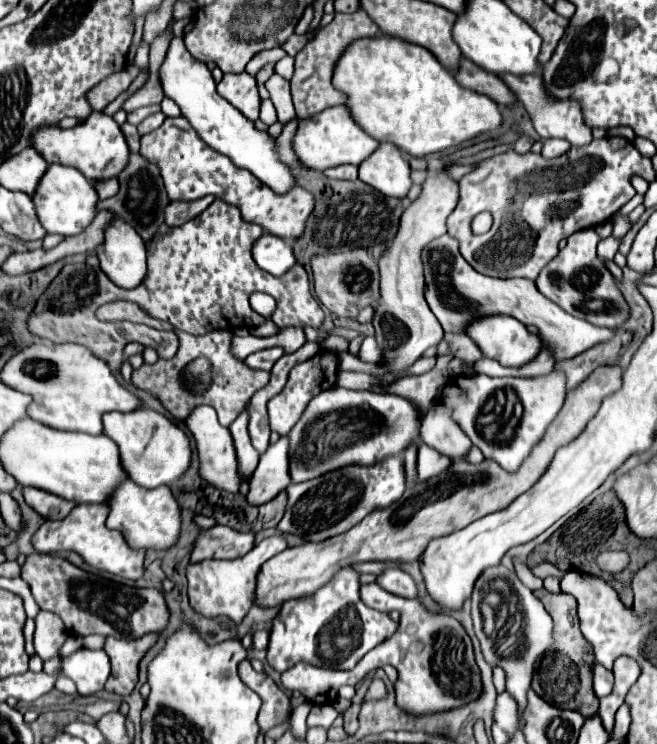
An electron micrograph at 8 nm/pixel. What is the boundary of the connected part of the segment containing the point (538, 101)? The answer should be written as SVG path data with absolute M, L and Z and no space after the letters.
M504 74L500 78L504 80L504 84L508 84L508 88L512 88L512 92L516 92L516 98L524 104L524 108L530 114L532 124L534 124L534 128L536 128L536 132L542 140L562 138L562 140L568 140L576 148L586 146L588 142L592 142L592 130L582 120L580 104L576 104L574 100L554 100L554 98L550 98L546 94L538 74L524 74L524 76Z

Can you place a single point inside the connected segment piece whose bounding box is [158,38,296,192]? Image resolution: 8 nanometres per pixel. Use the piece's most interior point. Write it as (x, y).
(187, 81)

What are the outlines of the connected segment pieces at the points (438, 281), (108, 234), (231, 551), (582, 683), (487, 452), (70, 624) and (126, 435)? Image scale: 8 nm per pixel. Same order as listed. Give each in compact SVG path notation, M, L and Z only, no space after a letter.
M444 234L432 244L428 244L422 250L422 264L424 264L424 296L442 324L444 332L462 332L468 322L472 322L478 316L492 316L492 314L506 314L514 316L526 326L536 326L540 330L540 338L548 342L548 346L554 350L556 360L574 358L576 354L588 350L590 346L604 342L612 338L612 330L592 326L586 320L576 320L574 316L568 316L560 306L552 304L542 296L534 284L534 280L528 278L488 278L484 274L478 274L470 268L470 264L462 258L458 250L456 238L450 234Z
M120 218L108 224L96 256L102 272L120 288L136 288L146 276L146 244L134 228Z
M212 526L196 536L190 552L190 562L202 562L208 558L240 558L252 548L254 534L236 532L228 526Z
M542 590L540 600L548 614L554 620L552 636L554 642L546 650L546 654L538 660L538 680L544 690L544 698L550 700L558 708L570 708L580 712L582 716L592 716L598 712L598 698L592 690L592 666L594 666L594 654L590 642L582 636L580 624L578 624L578 614L576 614L576 600L570 594L552 594Z
M552 370L550 374L536 378L492 378L486 374L450 376L442 388L440 402L450 408L452 420L486 458L492 458L504 470L514 472L560 412L564 396L566 376L562 370Z
M30 554L22 566L22 578L28 582L40 610L54 612L62 618L70 634L102 634L126 640L138 640L150 632L162 632L168 624L170 610L164 594L156 588L132 588L118 582L82 572L64 558L50 554Z
M136 408L132 412L106 412L102 416L104 436L116 442L120 450L120 464L124 472L142 488L170 486L176 482L190 466L190 440L186 434L172 424L164 414L150 408Z

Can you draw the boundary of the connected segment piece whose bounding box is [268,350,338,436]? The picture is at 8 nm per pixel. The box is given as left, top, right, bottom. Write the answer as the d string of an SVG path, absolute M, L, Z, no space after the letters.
M320 350L310 360L294 366L284 390L268 402L270 430L278 432L280 436L286 436L290 432L290 428L296 424L296 420L300 420L300 416L306 408L306 402L312 400L316 394L320 394L324 388L332 388L336 384L336 372L338 372L338 354L332 350Z

